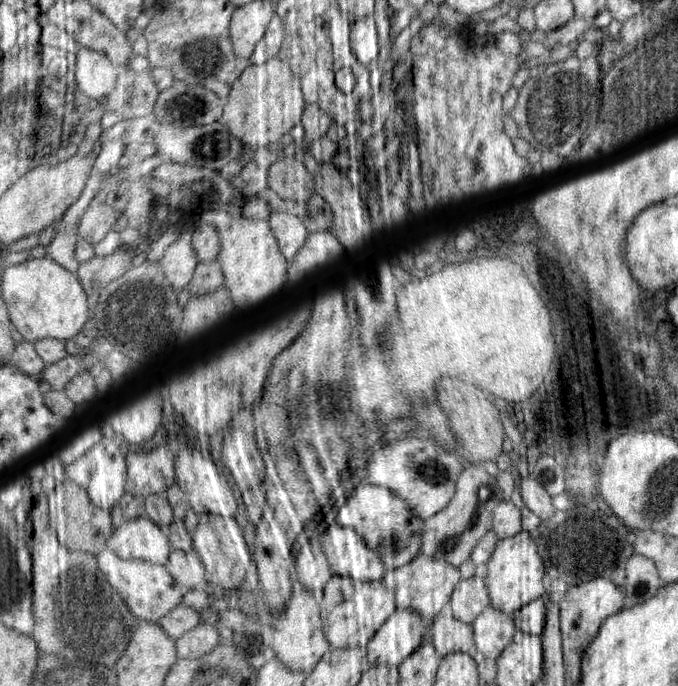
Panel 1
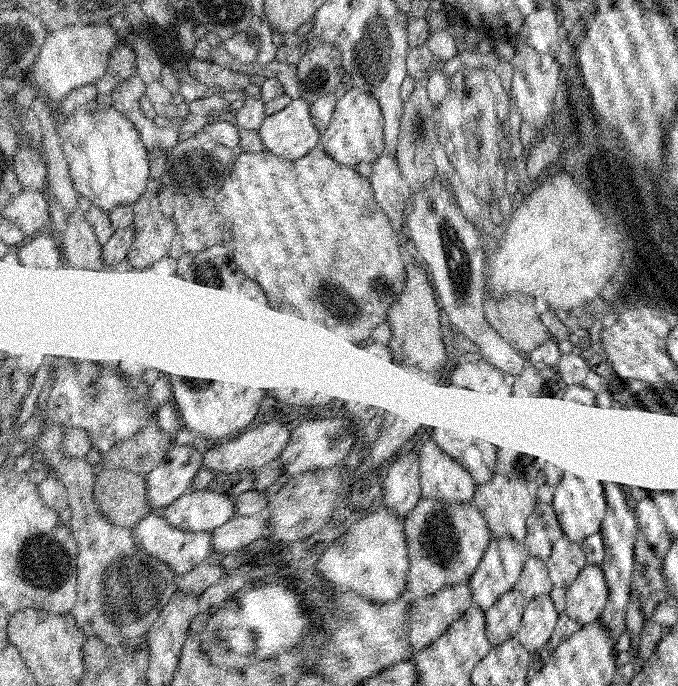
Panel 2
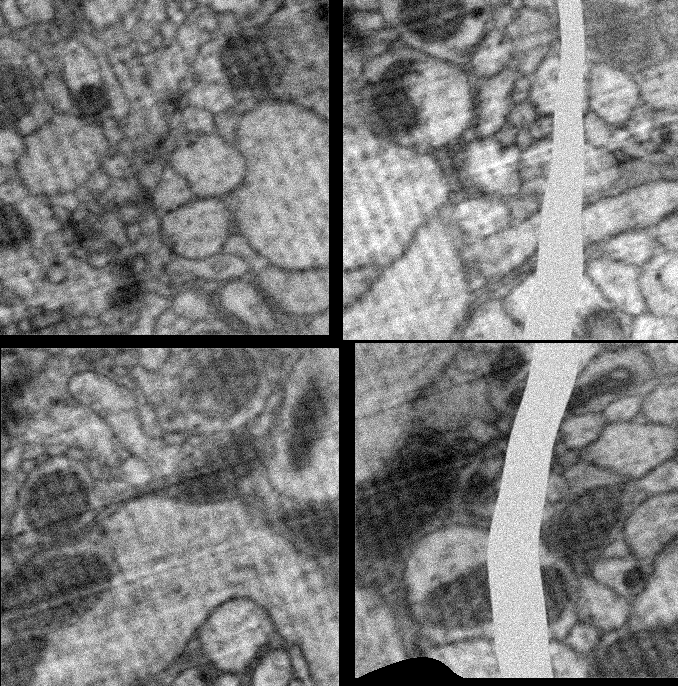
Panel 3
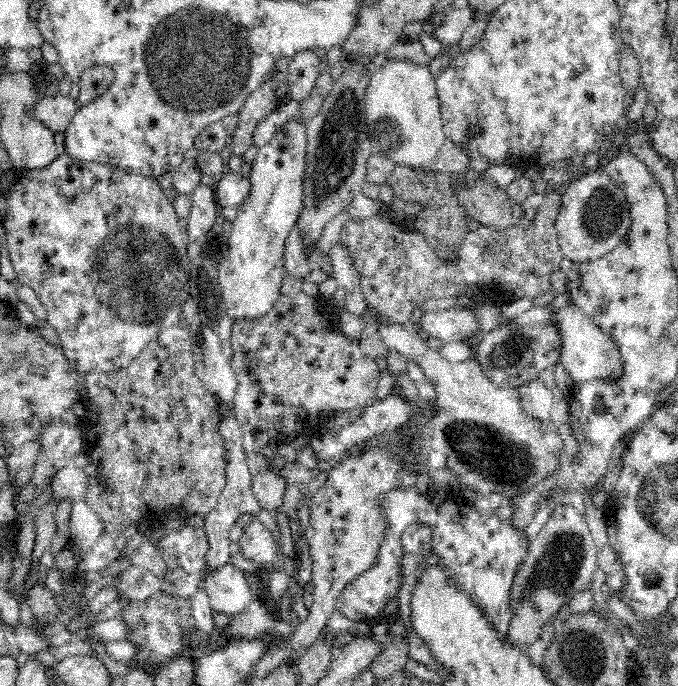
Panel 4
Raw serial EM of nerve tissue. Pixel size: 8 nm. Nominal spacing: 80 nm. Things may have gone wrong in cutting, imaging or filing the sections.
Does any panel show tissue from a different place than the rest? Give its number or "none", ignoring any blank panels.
4

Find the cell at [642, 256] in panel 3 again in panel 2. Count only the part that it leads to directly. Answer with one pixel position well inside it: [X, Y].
[403, 488]

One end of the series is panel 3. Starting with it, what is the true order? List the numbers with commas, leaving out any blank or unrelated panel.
3, 1, 2

